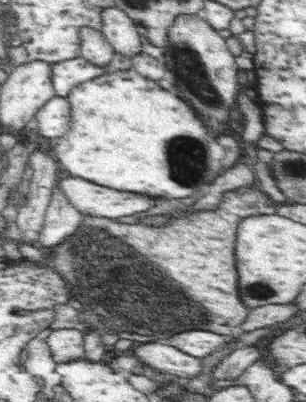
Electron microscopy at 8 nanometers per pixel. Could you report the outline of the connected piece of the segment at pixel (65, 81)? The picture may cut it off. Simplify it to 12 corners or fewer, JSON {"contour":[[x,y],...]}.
{"contour":[[82,56],[51,64],[54,93],[109,72]]}

